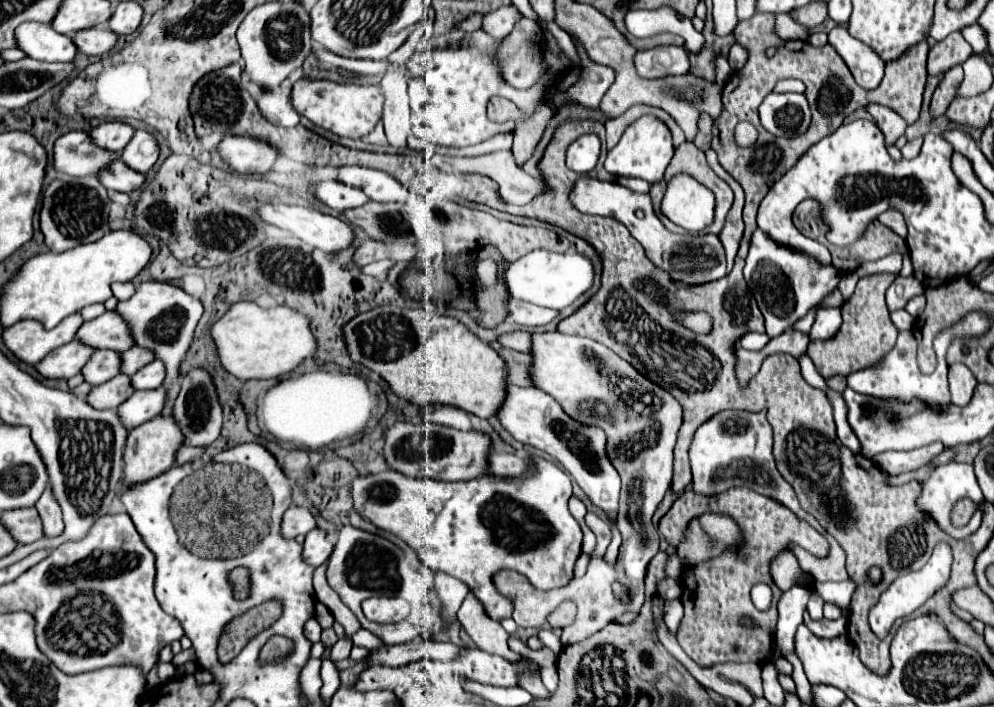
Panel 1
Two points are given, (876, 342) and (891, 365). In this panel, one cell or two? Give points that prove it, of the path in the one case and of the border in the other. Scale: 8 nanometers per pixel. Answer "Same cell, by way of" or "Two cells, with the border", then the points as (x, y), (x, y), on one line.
Two cells, with the border (846, 376), (852, 372), (881, 363), (881, 359), (896, 345), (898, 332)

